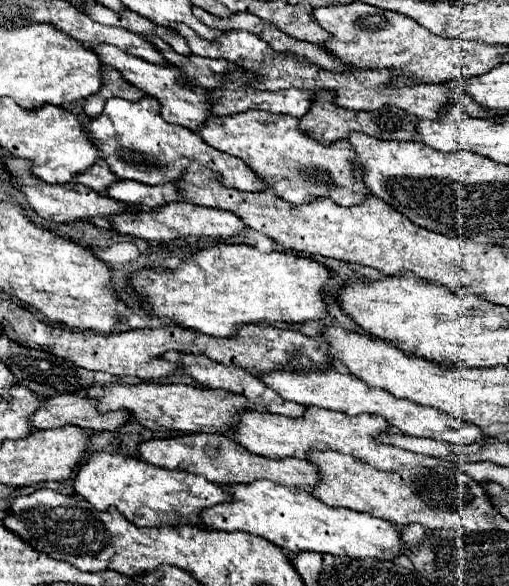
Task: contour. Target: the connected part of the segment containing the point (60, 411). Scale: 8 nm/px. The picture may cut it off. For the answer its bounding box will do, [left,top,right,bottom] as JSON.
[31,395,131,431]

